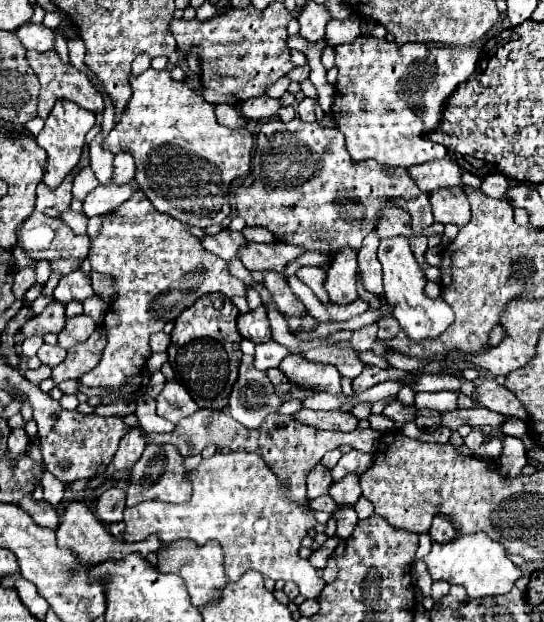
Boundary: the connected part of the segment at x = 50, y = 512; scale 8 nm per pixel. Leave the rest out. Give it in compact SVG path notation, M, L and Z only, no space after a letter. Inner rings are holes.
M24 496L24 502L20 502L20 506L24 510L30 512L30 516L34 518L34 522L38 526L44 526L44 528L50 528L50 530L58 530L58 514L56 510L48 504L48 502L34 502L32 496Z

